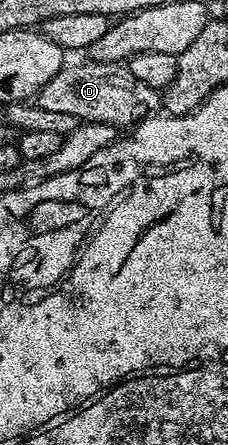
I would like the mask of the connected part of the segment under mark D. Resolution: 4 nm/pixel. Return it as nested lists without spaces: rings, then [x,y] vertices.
[[[85,59],[84,64],[69,63],[61,72],[54,74],[34,100],[42,110],[74,114],[79,122],[113,124],[117,130],[135,126],[161,107],[162,96],[157,89],[138,82],[123,63],[107,64],[101,60]]]

